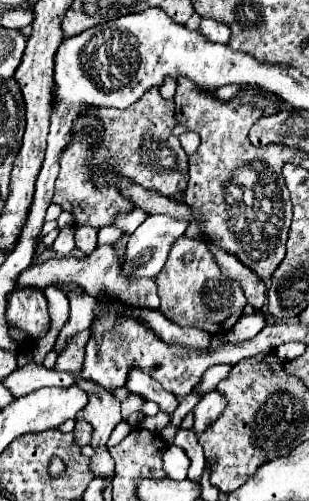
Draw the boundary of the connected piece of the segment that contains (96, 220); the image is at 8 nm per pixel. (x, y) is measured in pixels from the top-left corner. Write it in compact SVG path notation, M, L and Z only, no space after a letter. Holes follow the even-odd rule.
M151 87L145 95L127 109L97 109L93 111L95 121L89 125L89 139L85 133L73 133L67 147L61 151L59 159L59 177L55 181L55 195L51 203L57 203L63 211L73 215L73 225L91 225L95 229L103 229L113 225L119 213L129 213L135 209L129 197L121 195L117 185L105 183L97 185L91 179L91 171L97 175L103 171L111 171L117 177L127 177L133 183L151 189L159 195L175 195L177 191L185 191L189 181L189 165L187 153L179 145L179 139L173 135L175 105L161 97L159 87ZM95 125L101 125L103 133L95 131Z

